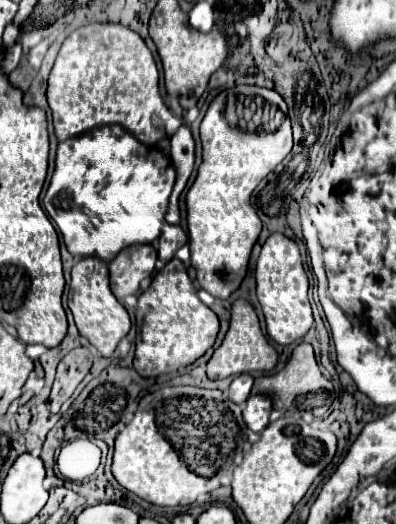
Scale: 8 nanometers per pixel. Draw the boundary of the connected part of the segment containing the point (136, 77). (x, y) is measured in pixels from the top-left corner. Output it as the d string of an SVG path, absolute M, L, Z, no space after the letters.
M99 24L99 42L87 42L83 32L85 26L67 38L71 46L61 46L49 76L47 100L59 142L103 124L121 124L143 144L171 138L183 120L169 112L159 94L159 72L143 38L121 24Z

